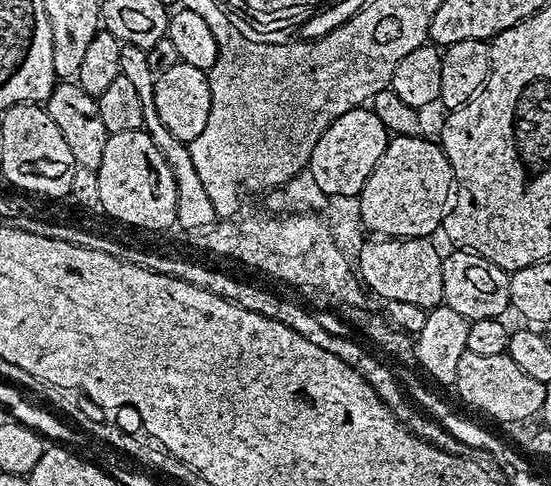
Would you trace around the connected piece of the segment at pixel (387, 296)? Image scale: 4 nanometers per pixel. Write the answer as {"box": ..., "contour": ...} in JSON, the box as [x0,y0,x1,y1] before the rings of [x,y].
{"box":[357,238,443,310],"contour":[[[375,238],[372,241],[372,244],[367,244],[360,250],[357,271],[359,279],[374,295],[376,292],[380,296],[380,301],[409,302],[412,306],[428,310],[443,304],[443,256],[431,245],[430,239]]]}

